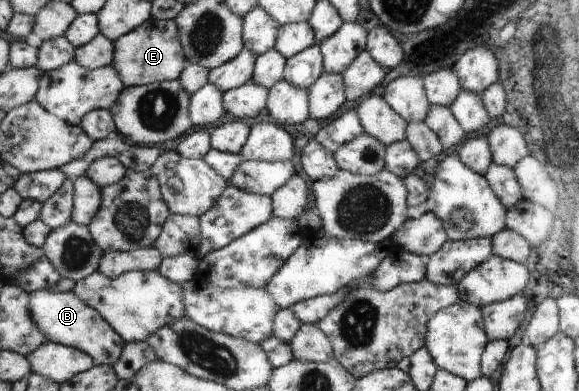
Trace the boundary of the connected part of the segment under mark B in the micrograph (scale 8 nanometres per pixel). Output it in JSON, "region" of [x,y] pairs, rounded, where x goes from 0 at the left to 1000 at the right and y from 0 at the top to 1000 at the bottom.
{"region":[[[74,742],[54,752],[54,795],[57,816],[71,836],[71,847],[81,857],[88,875],[107,877],[119,887],[140,893],[154,900],[166,918],[166,934],[197,934],[214,913],[216,895],[221,887],[221,870],[214,864],[181,816],[181,808],[168,795],[168,788],[157,785],[140,765],[133,749]]]}

